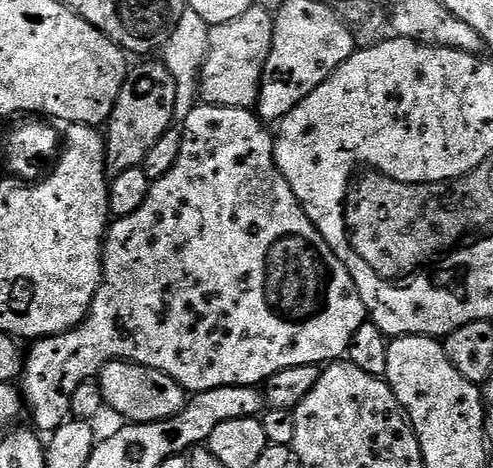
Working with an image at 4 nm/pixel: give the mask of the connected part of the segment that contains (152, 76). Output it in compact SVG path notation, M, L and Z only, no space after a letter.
M159 61L134 67L127 73L124 86L117 96L116 106L106 123L106 174L114 179L124 170L139 167L166 131L171 129L174 120L176 84L172 74Z

